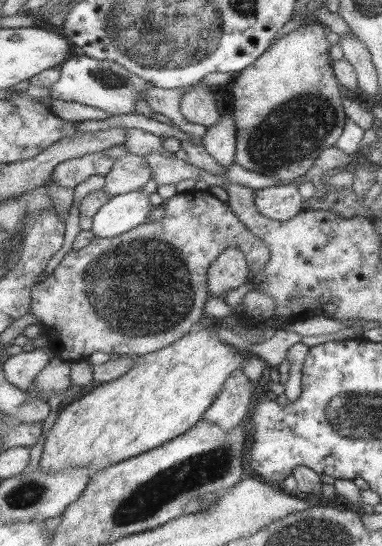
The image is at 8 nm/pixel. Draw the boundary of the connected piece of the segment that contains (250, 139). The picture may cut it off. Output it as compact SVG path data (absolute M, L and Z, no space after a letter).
M311 17L311 24L279 38L252 66L240 72L234 84L233 117L237 121L238 151L235 164L270 175L292 180L305 175L325 149L335 146L343 136L348 118L334 60L329 54L331 43L323 24Z

